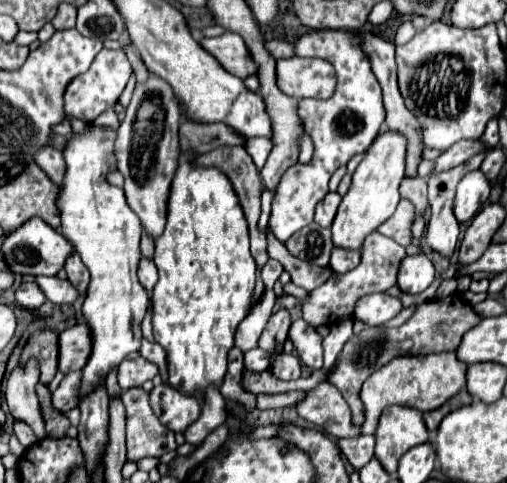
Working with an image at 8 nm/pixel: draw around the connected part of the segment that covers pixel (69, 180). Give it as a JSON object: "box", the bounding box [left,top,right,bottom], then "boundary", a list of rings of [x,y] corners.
{"box":[57,126,149,396],"boundary":[[[89,126],[83,134],[71,136],[63,152],[67,172],[57,202],[61,210],[61,234],[75,246],[83,264],[91,272],[83,316],[91,326],[93,350],[87,366],[83,368],[79,396],[91,392],[101,382],[101,376],[107,376],[107,372],[113,366],[119,366],[127,354],[141,348],[141,322],[149,300],[147,290],[137,280],[137,264],[141,258],[139,216],[127,206],[123,190],[105,182],[107,172],[115,170],[113,144],[113,130]]]}

